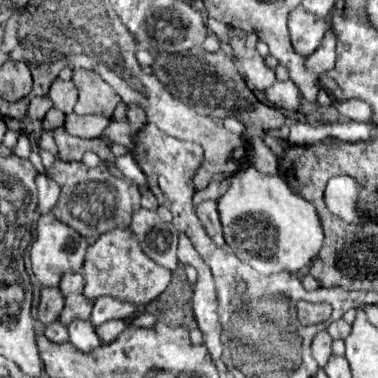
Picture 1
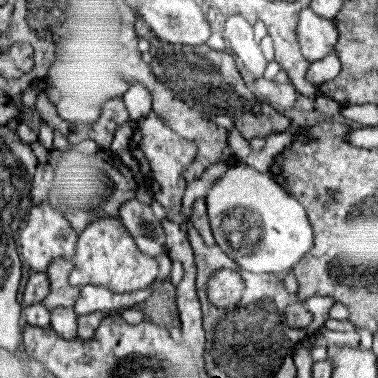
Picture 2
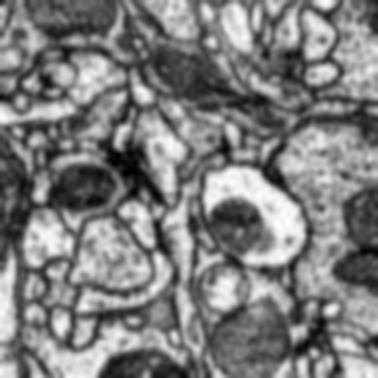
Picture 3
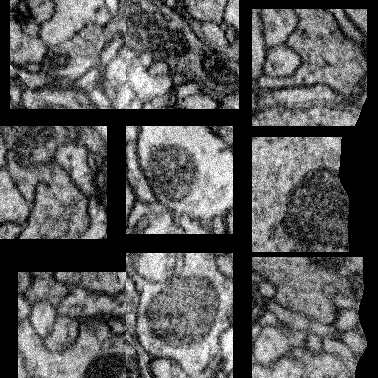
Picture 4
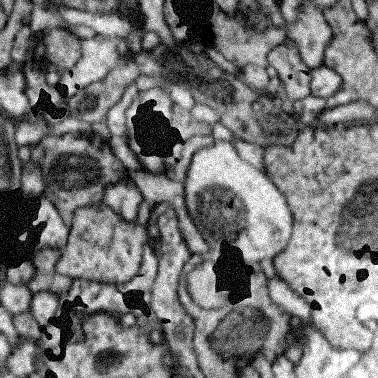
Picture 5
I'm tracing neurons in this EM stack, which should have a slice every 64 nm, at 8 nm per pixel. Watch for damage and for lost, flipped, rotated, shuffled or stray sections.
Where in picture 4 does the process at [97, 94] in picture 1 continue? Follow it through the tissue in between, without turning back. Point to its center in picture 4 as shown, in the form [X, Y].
[76, 7]

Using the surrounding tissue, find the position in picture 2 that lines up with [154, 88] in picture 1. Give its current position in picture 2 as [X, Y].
[158, 81]

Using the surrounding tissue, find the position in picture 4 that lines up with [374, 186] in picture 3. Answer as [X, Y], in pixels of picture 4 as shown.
[317, 176]

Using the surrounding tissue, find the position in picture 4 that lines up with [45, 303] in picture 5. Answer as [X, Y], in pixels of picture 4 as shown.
[42, 312]

